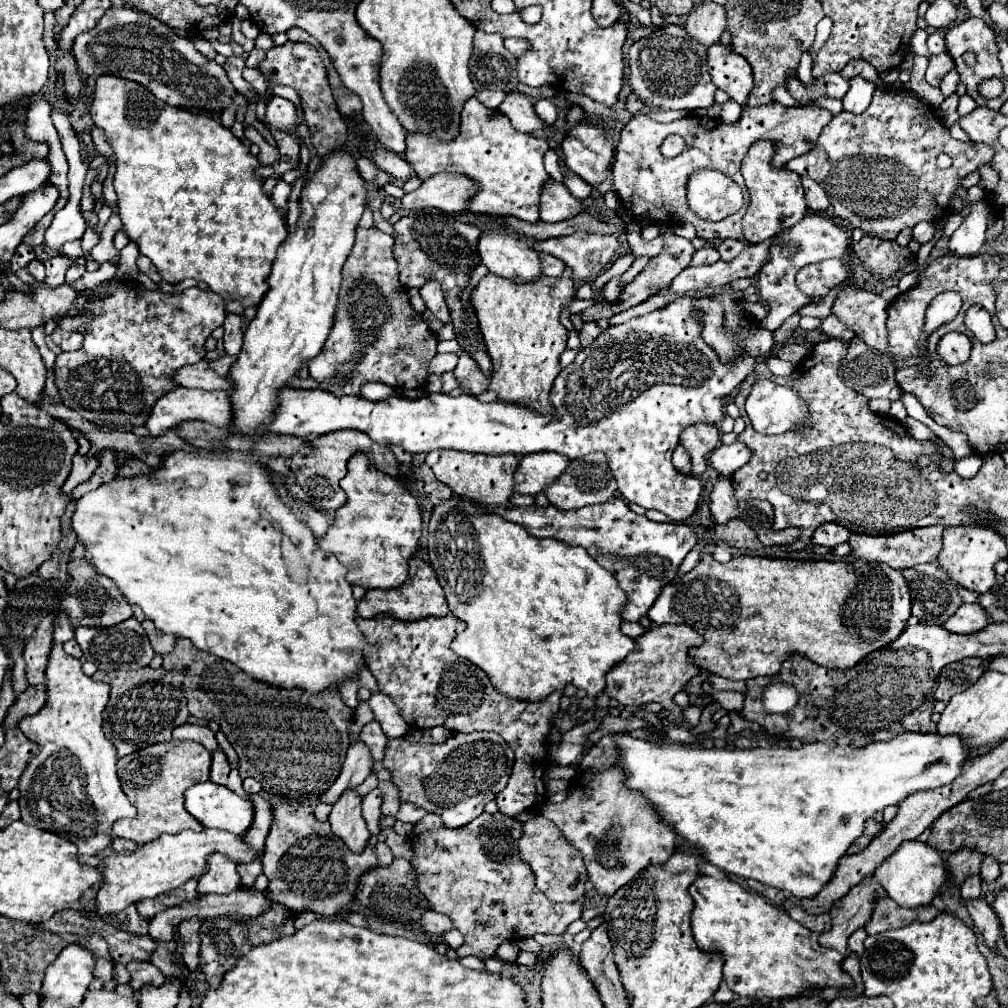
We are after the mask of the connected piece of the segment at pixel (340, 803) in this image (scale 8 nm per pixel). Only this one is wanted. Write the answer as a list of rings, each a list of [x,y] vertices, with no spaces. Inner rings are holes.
[[[355,790],[343,792],[343,796],[333,804],[329,824],[333,834],[341,838],[351,852],[363,852],[369,840],[369,832],[361,816],[361,798]]]

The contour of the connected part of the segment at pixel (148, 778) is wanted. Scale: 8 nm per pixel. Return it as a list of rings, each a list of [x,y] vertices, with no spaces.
[[[171,740],[147,746],[117,762],[117,776],[129,802],[137,808],[137,818],[117,820],[113,824],[113,836],[133,840],[135,844],[147,844],[161,834],[177,834],[181,830],[201,832],[203,826],[185,810],[183,794],[193,784],[209,780],[211,752],[191,740]]]

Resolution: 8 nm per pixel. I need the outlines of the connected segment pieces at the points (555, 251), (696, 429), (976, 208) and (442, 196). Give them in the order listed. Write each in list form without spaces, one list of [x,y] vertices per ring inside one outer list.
[[[575,232],[569,236],[535,242],[533,248],[563,260],[579,280],[589,280],[611,264],[619,242],[615,236]]]
[[[691,424],[681,432],[681,444],[691,456],[693,476],[701,476],[707,470],[709,454],[719,446],[721,434],[715,424]]]
[[[984,200],[973,203],[970,214],[949,238],[951,254],[975,256],[979,252],[979,248],[986,242],[990,211],[991,207]]]
[[[443,172],[423,180],[421,188],[405,194],[401,204],[405,210],[439,208],[445,212],[461,212],[467,210],[471,196],[475,196],[475,190],[475,180],[455,172]]]

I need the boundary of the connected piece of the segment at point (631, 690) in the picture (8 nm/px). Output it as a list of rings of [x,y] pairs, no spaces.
[[[653,626],[639,640],[635,640],[637,650],[633,650],[621,664],[611,668],[607,674],[605,694],[615,698],[621,706],[643,706],[649,702],[659,702],[665,710],[683,716],[683,710],[673,702],[673,696],[697,674],[703,670],[691,660],[689,666],[689,650],[693,646],[703,644],[703,636],[699,636],[691,626]]]

